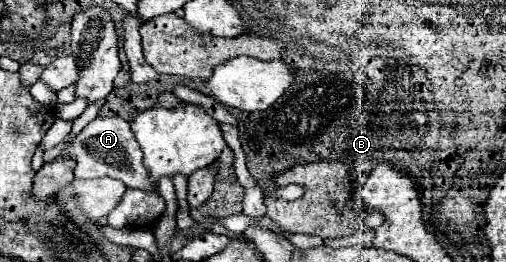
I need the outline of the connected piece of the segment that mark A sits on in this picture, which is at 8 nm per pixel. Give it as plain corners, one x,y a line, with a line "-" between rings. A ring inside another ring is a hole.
120,116
114,118
94,118
64,152
76,160
76,178
102,178
110,176
122,180
128,188
138,190
156,190
158,186
150,180
150,172
142,166
142,150
130,130
130,124

